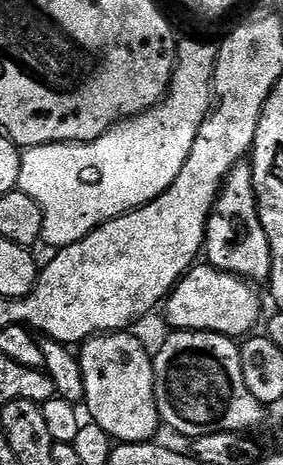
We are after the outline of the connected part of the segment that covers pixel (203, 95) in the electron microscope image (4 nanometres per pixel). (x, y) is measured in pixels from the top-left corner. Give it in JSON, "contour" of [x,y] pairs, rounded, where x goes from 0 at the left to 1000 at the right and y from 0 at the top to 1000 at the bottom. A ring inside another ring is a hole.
{"contour":[[[693,82],[633,84],[622,103],[622,144],[608,178],[576,215],[544,232],[470,254],[445,254],[346,292],[329,305],[184,305],[173,314],[106,314],[71,335],[71,396],[64,406],[92,413],[134,447],[148,447],[152,527],[208,533],[244,529],[332,499],[364,477],[385,477],[435,460],[484,452],[572,422],[629,387],[671,318],[700,292],[700,275],[721,265],[756,219],[749,168],[763,159],[767,101]]]}

